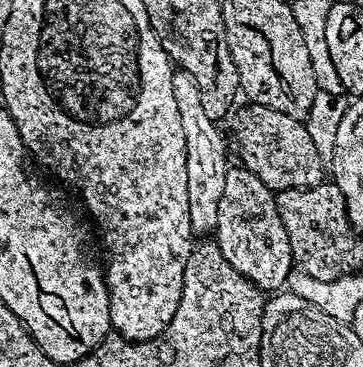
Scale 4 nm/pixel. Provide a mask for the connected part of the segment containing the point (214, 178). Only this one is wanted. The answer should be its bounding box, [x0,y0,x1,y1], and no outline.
[173,70,231,233]

